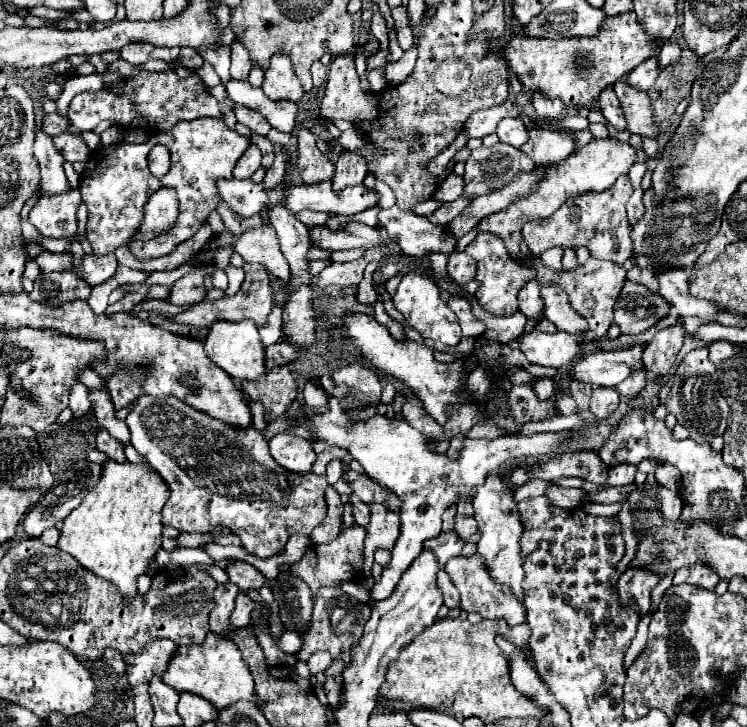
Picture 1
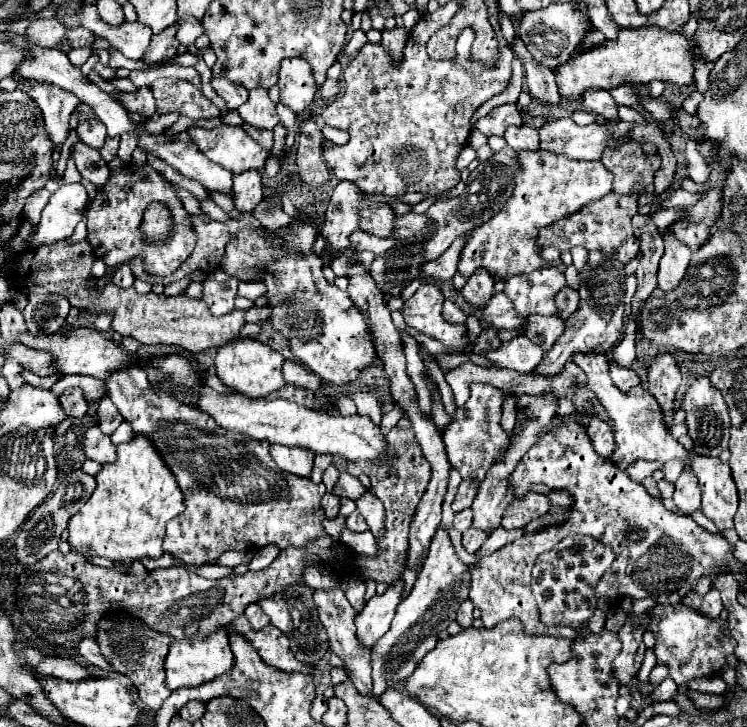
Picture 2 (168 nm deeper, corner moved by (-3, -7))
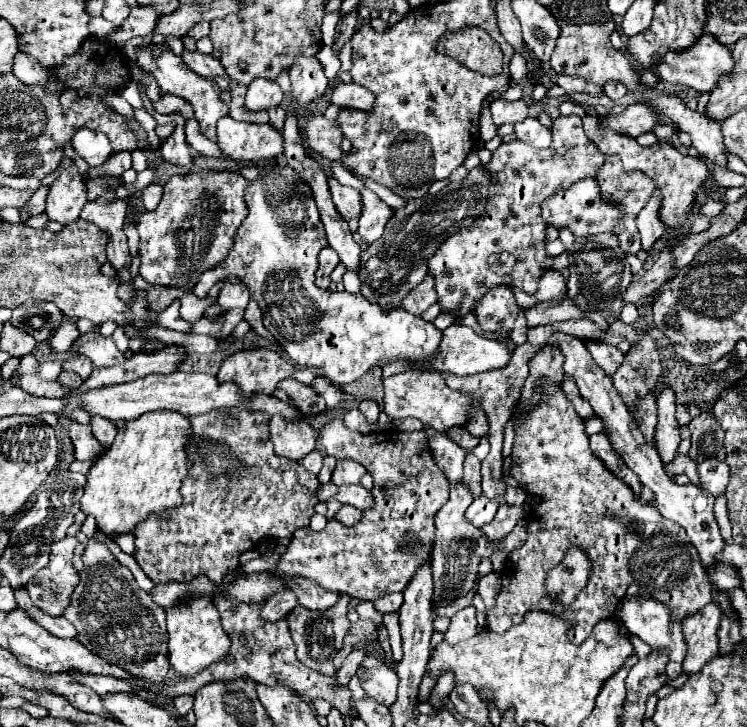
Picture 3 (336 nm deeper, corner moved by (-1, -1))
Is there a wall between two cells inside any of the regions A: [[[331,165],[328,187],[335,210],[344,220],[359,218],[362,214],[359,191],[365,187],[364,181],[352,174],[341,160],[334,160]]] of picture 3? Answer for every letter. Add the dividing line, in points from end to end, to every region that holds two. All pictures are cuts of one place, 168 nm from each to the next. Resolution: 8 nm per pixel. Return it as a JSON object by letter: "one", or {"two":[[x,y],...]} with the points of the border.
{"A":{"two":[[331,176],[342,184],[349,185],[358,191]]}}

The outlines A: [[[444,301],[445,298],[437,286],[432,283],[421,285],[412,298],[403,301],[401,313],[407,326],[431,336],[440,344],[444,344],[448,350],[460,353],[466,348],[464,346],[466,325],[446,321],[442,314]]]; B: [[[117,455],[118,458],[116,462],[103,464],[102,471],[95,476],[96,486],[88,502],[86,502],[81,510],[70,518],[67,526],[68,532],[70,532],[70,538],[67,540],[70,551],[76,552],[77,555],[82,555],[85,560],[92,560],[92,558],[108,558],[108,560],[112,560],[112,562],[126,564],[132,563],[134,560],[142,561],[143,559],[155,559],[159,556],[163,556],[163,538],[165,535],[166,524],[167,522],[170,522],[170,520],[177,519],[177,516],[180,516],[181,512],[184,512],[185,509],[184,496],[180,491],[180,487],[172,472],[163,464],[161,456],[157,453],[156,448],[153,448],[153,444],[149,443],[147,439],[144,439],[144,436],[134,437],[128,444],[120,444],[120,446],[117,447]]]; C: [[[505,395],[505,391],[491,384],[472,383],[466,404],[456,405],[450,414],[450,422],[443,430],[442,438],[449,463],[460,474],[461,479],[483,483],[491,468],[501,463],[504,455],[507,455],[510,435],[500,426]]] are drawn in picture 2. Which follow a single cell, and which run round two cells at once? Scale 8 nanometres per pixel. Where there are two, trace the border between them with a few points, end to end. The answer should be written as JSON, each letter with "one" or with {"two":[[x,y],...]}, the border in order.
{"A":"one","B":"one","C":"one"}

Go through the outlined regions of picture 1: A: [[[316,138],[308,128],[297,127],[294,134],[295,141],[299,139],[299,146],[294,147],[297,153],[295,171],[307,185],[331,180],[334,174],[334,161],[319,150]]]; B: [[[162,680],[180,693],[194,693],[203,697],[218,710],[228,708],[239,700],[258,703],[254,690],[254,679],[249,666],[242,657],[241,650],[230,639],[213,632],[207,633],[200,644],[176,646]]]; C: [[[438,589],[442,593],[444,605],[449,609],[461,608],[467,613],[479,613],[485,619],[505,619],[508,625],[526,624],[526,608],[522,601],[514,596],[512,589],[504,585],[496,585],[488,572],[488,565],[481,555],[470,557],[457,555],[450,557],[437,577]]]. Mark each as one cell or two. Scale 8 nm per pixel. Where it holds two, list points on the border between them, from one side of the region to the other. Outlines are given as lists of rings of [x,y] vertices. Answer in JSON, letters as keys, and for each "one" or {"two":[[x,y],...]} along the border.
{"A":"one","B":"one","C":{"two":[[442,569],[459,594],[460,606]]}}

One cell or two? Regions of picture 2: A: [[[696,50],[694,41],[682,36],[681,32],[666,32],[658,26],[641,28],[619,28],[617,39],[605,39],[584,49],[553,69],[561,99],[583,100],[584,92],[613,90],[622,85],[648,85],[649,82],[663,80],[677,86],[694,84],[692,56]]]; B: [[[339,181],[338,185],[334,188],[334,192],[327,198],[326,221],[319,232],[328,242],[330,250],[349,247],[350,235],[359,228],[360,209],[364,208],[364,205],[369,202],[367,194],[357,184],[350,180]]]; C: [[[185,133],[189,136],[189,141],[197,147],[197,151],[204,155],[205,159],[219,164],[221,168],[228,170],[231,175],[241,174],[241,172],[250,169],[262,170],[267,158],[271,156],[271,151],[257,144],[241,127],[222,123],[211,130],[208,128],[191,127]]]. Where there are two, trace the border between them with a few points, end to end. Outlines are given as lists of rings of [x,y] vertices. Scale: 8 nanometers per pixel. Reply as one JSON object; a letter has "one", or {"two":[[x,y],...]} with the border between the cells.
{"A":"one","B":"one","C":"one"}

